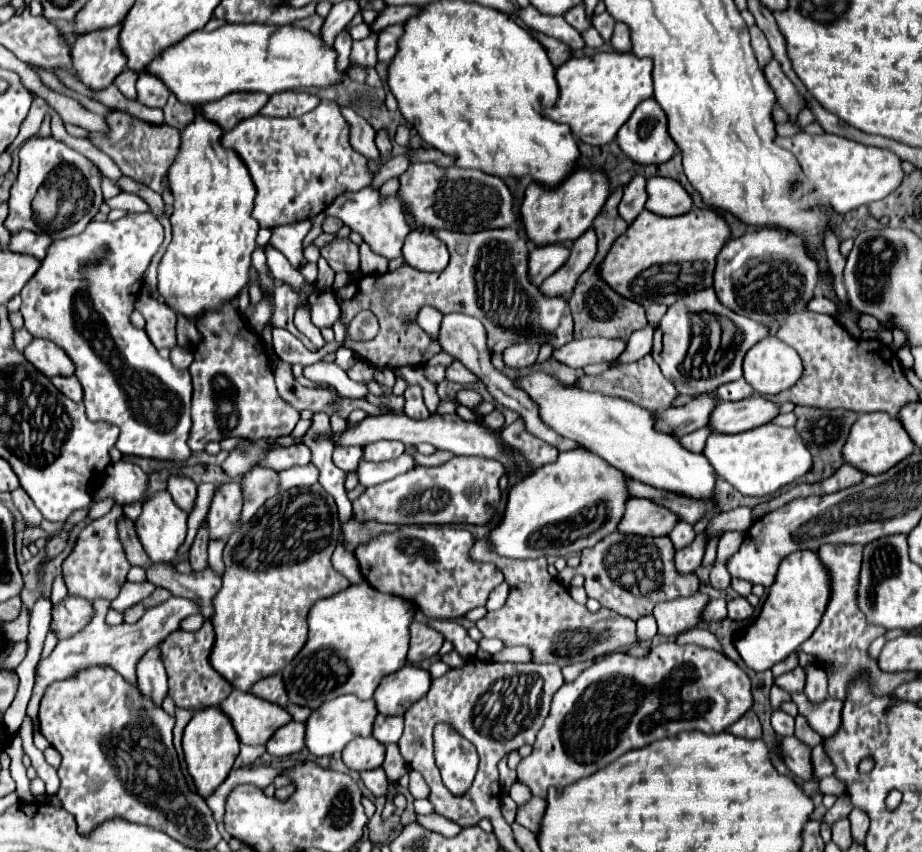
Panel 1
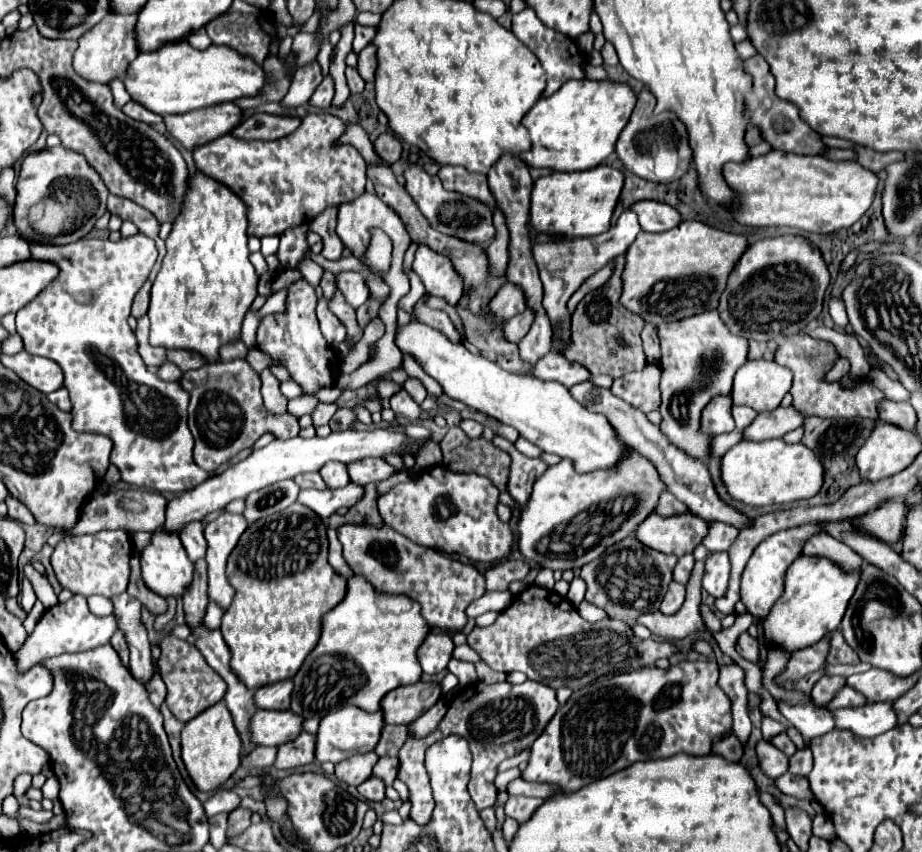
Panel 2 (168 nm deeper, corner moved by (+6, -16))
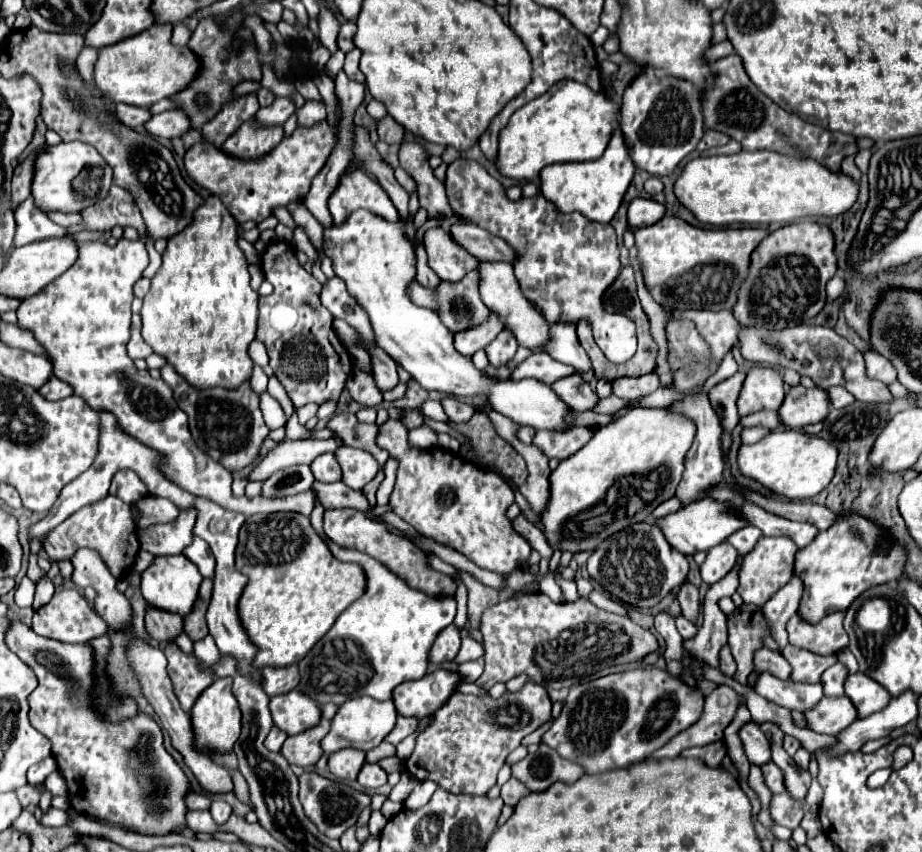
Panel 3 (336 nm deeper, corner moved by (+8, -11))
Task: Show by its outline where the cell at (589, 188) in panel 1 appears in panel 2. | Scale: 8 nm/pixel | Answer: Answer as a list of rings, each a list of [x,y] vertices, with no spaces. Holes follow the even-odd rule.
[[[601,164],[583,172],[553,172],[549,176],[541,176],[531,192],[531,228],[539,228],[539,232],[567,232],[567,236],[597,236],[609,230],[611,216],[617,206],[619,194],[623,188],[623,172],[619,168]]]

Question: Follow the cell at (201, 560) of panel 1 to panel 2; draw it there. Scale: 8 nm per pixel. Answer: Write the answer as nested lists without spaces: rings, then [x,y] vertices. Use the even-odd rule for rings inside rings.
[[[199,560],[195,562],[195,580],[191,588],[187,590],[187,596],[183,596],[183,610],[185,610],[185,624],[189,628],[195,628],[201,624],[205,610],[209,604],[207,596],[207,562]]]

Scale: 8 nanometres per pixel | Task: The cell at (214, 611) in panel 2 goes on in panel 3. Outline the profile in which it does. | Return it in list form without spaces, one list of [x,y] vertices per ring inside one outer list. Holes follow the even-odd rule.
[[[207,635],[207,639],[201,639],[201,643],[193,643],[195,647],[195,655],[199,657],[199,661],[207,667],[211,667],[213,663],[217,663],[219,659],[219,651],[217,651],[217,645],[213,643],[213,637]]]

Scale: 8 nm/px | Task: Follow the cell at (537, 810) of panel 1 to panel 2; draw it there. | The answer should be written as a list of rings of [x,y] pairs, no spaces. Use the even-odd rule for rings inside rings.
[[[509,796],[505,802],[505,814],[515,818],[519,824],[527,822],[531,814],[543,804],[541,798],[527,798],[527,796]]]

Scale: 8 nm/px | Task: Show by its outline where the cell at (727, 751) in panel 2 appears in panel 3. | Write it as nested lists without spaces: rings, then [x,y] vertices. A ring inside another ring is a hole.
[[[717,741],[717,743],[709,743],[709,745],[703,745],[703,747],[693,747],[693,749],[687,749],[681,753],[683,757],[701,757],[705,759],[705,763],[709,767],[719,767],[721,761],[727,757],[727,747],[723,741]]]

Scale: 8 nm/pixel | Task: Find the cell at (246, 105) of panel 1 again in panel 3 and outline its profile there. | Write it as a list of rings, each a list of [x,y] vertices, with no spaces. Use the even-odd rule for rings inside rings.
[[[163,111],[159,115],[153,115],[149,123],[145,123],[147,133],[155,137],[183,137],[191,129],[191,119],[181,111]]]

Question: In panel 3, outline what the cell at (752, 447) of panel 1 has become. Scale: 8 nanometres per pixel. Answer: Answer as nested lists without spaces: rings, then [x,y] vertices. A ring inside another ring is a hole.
[[[781,429],[771,431],[759,443],[741,445],[737,451],[737,465],[743,477],[753,479],[769,491],[783,495],[791,501],[801,501],[821,493],[829,485],[837,465],[837,449],[815,435],[807,435],[803,431],[793,429]]]

